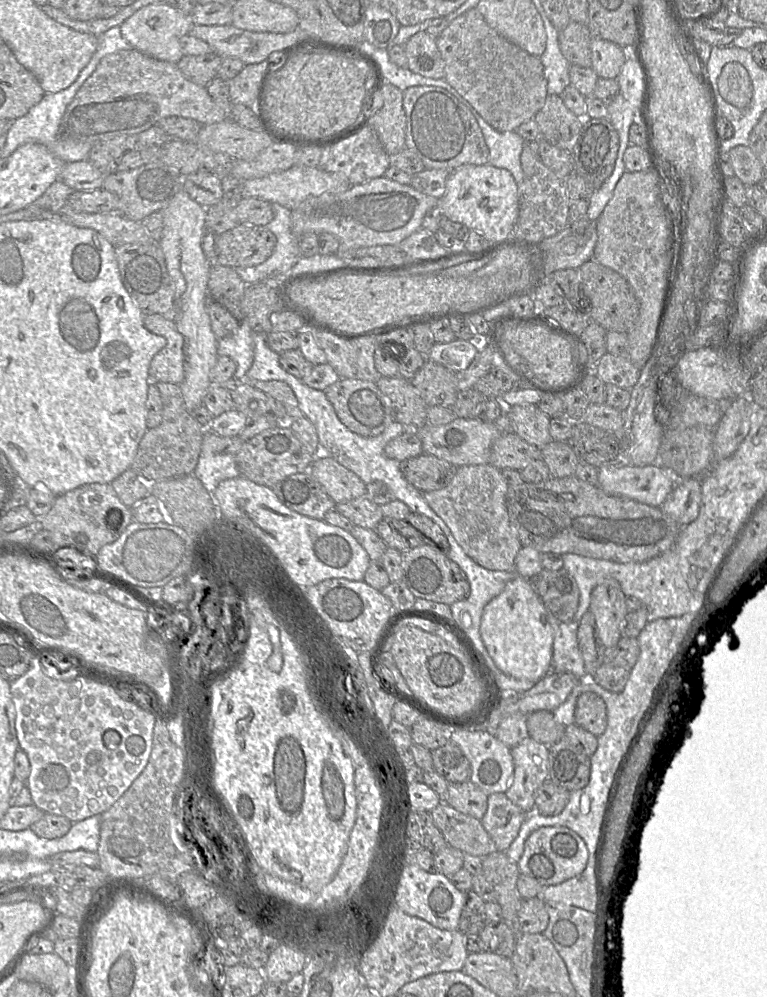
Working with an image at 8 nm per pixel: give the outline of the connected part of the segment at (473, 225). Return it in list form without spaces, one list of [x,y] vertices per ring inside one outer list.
[[[490,163],[465,164],[450,172],[438,207],[450,220],[462,223],[494,244],[508,243],[519,213],[518,184],[504,168]]]

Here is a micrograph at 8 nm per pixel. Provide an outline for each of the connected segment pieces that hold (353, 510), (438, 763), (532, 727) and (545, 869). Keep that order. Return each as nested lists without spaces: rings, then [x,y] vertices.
[[[366,496],[336,504],[335,510],[349,519],[355,526],[375,529],[384,518],[382,507]]]
[[[449,740],[444,746],[431,751],[434,770],[448,783],[470,780],[471,766],[463,751]]]
[[[537,710],[526,715],[528,735],[536,742],[546,746],[555,744],[565,734],[565,727],[560,724],[553,711]]]
[[[544,826],[528,836],[517,865],[520,874],[535,879],[542,886],[549,886],[579,875],[585,869],[587,860],[587,846],[577,833],[565,826]]]

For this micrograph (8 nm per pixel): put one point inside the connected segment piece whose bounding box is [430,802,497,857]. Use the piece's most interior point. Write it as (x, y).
(466, 833)

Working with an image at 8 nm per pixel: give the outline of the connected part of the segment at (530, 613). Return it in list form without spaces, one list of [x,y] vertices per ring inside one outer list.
[[[516,576],[507,582],[499,595],[486,604],[481,615],[479,632],[494,664],[506,675],[537,682],[552,670],[553,629],[548,621],[548,610],[528,579]]]

